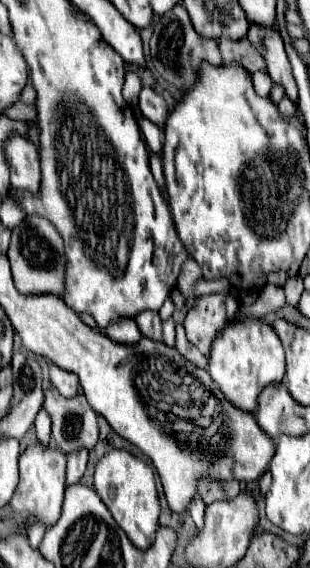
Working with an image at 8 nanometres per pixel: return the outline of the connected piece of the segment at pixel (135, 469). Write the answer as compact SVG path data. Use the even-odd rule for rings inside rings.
M115 449L107 453L95 469L95 491L109 507L113 519L127 533L131 543L137 549L149 549L155 541L155 533L159 527L159 497L153 471L129 451Z

